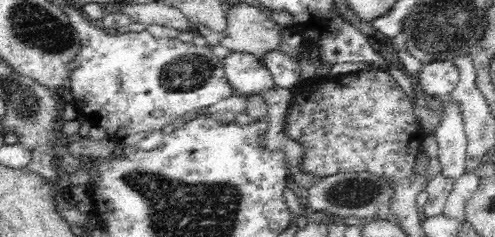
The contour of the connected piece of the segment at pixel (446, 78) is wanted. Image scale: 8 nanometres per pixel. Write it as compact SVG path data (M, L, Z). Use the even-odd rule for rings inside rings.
M432 60L423 64L415 78L425 97L444 100L451 95L459 80L459 71L451 60Z

